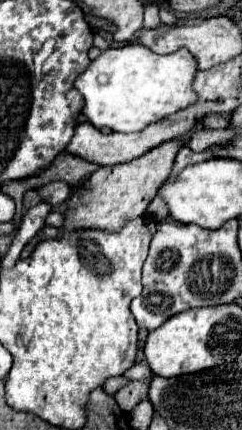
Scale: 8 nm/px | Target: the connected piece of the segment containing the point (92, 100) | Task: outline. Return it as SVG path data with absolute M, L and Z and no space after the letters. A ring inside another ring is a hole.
M121 45L101 51L101 55L75 79L75 89L85 99L83 115L91 125L97 129L131 133L191 105L197 99L191 89L195 73L197 63L189 51L159 55L147 47Z

